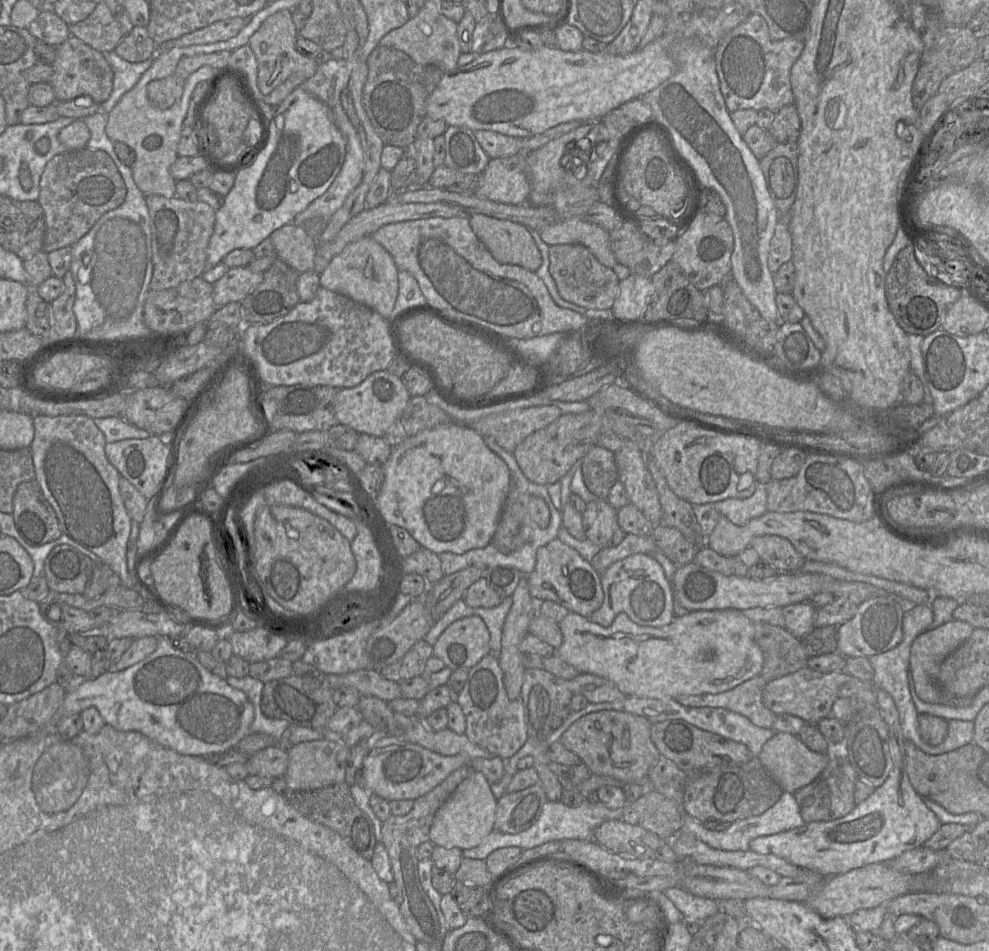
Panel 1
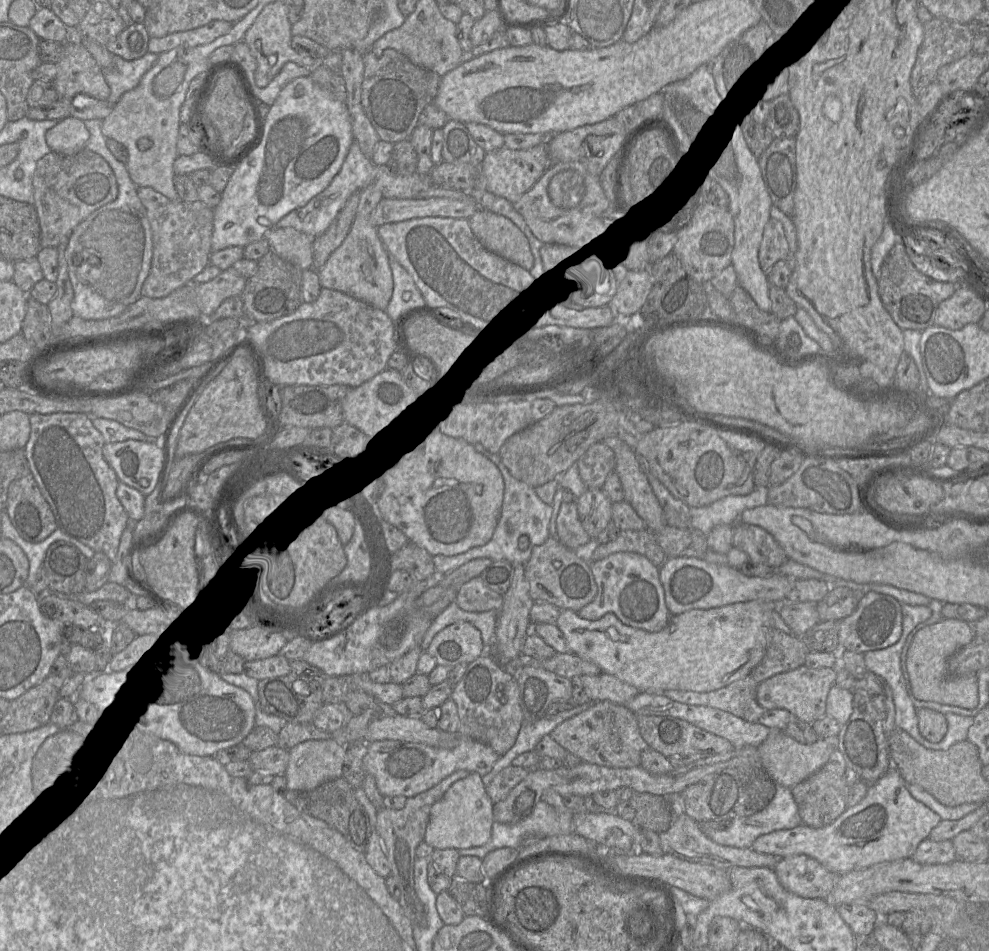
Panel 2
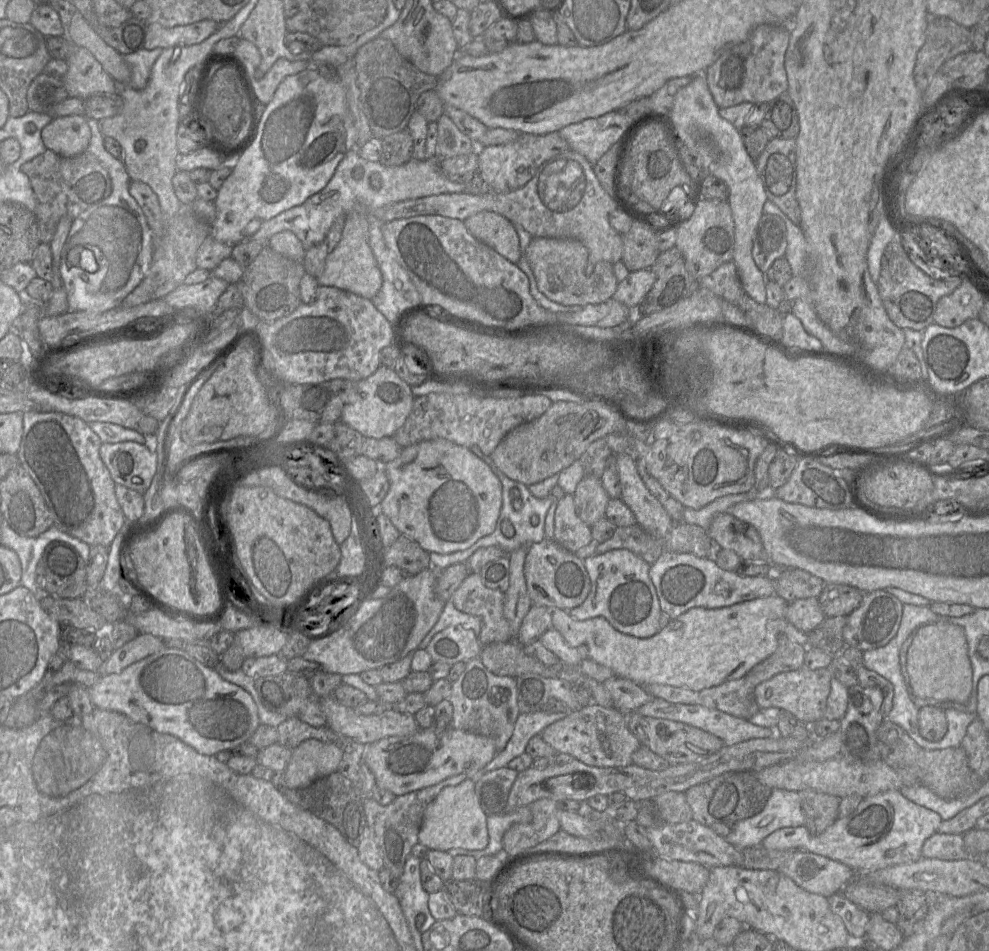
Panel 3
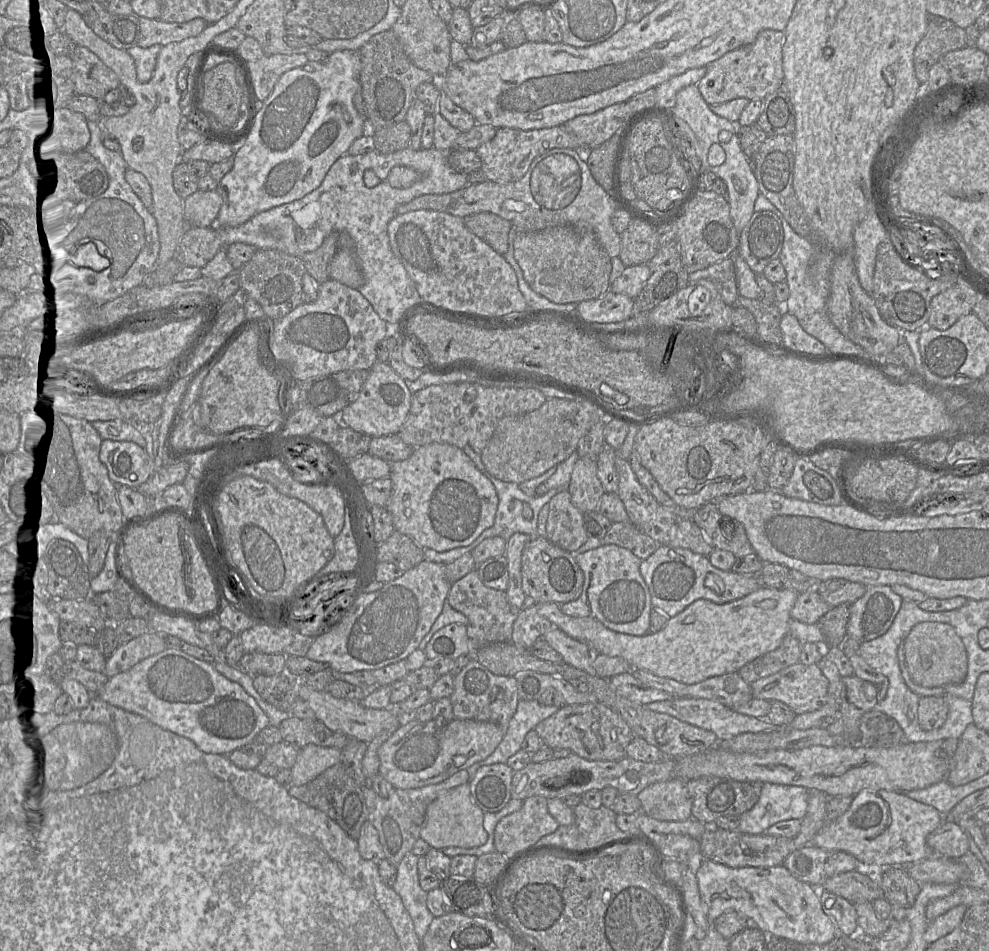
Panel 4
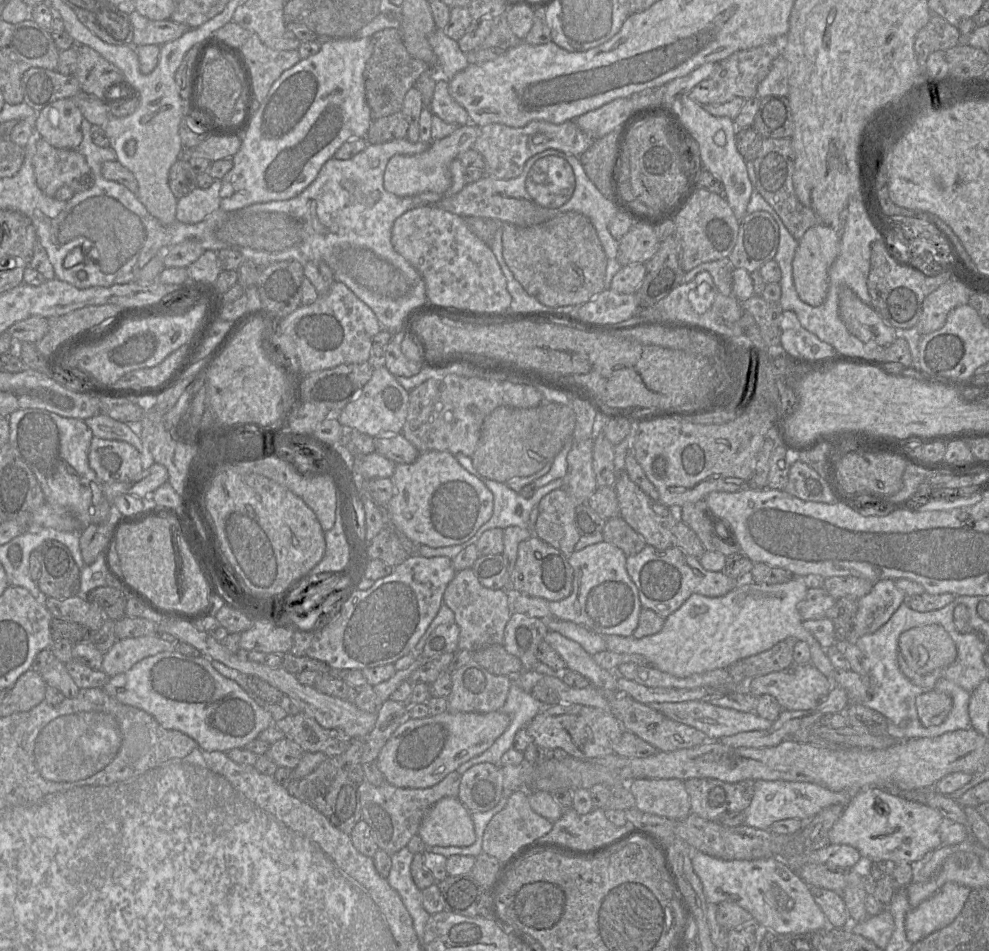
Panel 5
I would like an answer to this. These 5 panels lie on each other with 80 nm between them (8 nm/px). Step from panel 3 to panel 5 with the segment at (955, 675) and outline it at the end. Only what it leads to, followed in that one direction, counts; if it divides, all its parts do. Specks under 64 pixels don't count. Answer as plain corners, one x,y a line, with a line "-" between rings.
924,624
902,632
898,647
912,670
927,674
951,665
957,648
948,632
939,624

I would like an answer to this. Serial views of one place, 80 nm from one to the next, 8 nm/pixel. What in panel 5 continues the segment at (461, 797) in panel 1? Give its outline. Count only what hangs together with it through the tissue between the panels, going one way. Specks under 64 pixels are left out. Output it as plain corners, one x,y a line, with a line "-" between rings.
445,797
425,814
418,835
426,846
467,847
476,840
471,812
457,797

